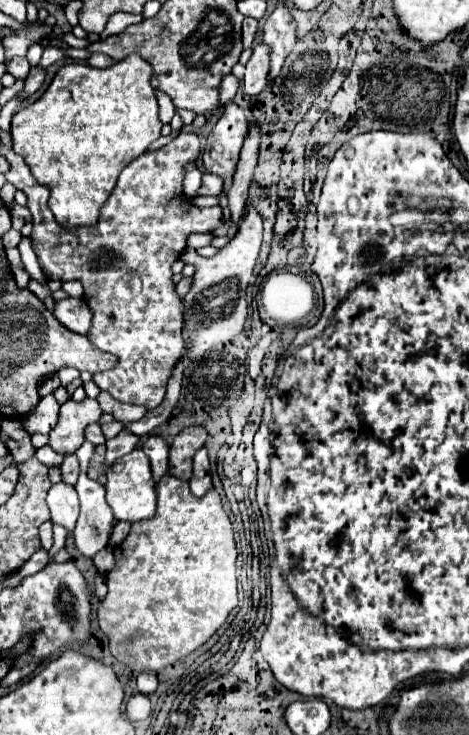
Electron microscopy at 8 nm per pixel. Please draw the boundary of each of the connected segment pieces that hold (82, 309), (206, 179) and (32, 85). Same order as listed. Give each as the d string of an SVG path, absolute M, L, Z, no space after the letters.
M65 298L55 304L53 316L69 330L77 334L87 334L91 328L91 310L83 298Z
M211 173L203 174L201 190L199 190L201 196L211 196L211 194L217 196L221 190L223 190L223 180L221 180L221 177Z
M35 66L35 68L31 68L29 70L29 76L27 76L27 80L25 80L25 88L23 88L23 96L27 96L29 92L35 92L41 84L43 84L43 80L45 80L45 68L41 68L41 66Z

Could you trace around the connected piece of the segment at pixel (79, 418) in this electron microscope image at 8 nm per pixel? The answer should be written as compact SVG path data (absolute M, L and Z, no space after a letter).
M93 398L61 404L57 426L49 434L49 446L57 454L73 454L85 441L85 426L89 422L97 422L101 414L101 406Z

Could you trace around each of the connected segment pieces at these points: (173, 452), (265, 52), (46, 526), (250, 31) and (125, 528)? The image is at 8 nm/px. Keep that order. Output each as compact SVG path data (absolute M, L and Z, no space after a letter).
M203 426L183 428L173 438L173 444L169 448L169 474L181 480L189 480L193 454L205 444L205 438L207 438L207 430Z
M265 42L253 46L253 56L249 58L245 66L245 78L243 78L243 92L245 94L259 94L269 82L269 46Z
M47 520L39 526L39 538L41 538L41 548L49 550L53 546L53 522Z
M245 18L243 20L243 48L251 48L255 32L257 32L257 20L255 18Z
M117 522L115 526L113 526L113 534L111 534L111 538L109 538L109 546L111 548L115 548L115 546L119 546L123 540L125 540L125 536L129 534L129 522Z

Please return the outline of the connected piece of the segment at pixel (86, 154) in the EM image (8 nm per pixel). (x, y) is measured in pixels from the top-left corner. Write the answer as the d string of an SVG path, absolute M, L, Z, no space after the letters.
M129 54L125 60L101 70L89 64L63 66L45 94L21 108L11 122L13 150L23 156L31 174L39 184L51 190L49 208L63 228L89 228L99 220L99 210L113 192L121 170L137 156L141 156L161 136L159 106L151 86L151 66L139 54Z

